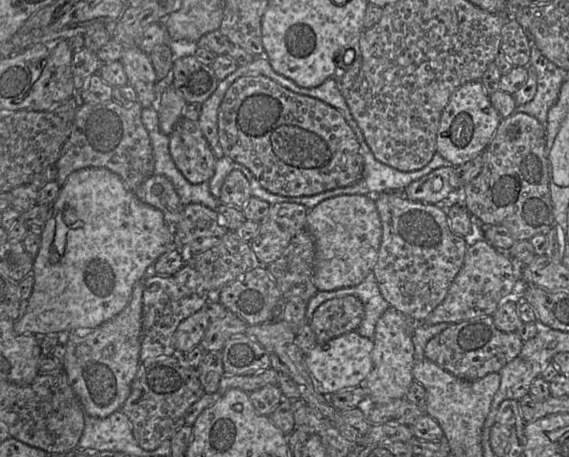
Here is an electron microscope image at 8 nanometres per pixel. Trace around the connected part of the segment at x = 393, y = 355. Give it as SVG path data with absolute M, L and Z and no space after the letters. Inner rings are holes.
M391 306L378 319L371 356L373 367L361 384L367 389L367 404L369 406L385 404L405 397L414 381L412 371L415 359L412 335L419 323L421 322L415 321Z

